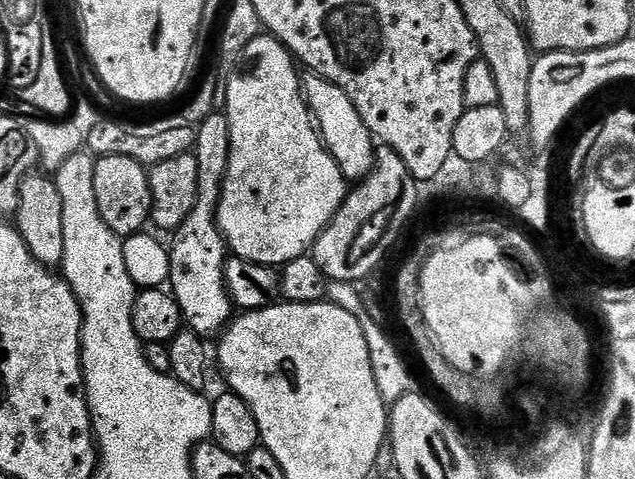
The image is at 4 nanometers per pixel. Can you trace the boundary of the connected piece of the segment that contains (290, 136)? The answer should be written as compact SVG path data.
M262 32L244 48L241 61L228 75L228 100L224 113L230 125L230 159L226 179L222 185L222 199L218 202L218 227L222 230L222 236L233 257L243 258L261 266L281 268L286 263L299 258L301 254L310 254L315 240L322 235L326 225L336 216L348 193L348 179L340 172L336 160L327 152L326 145L322 142L321 133L306 104L306 96L302 93L302 78L297 69L299 70L299 67L296 65L294 55L277 38Z

